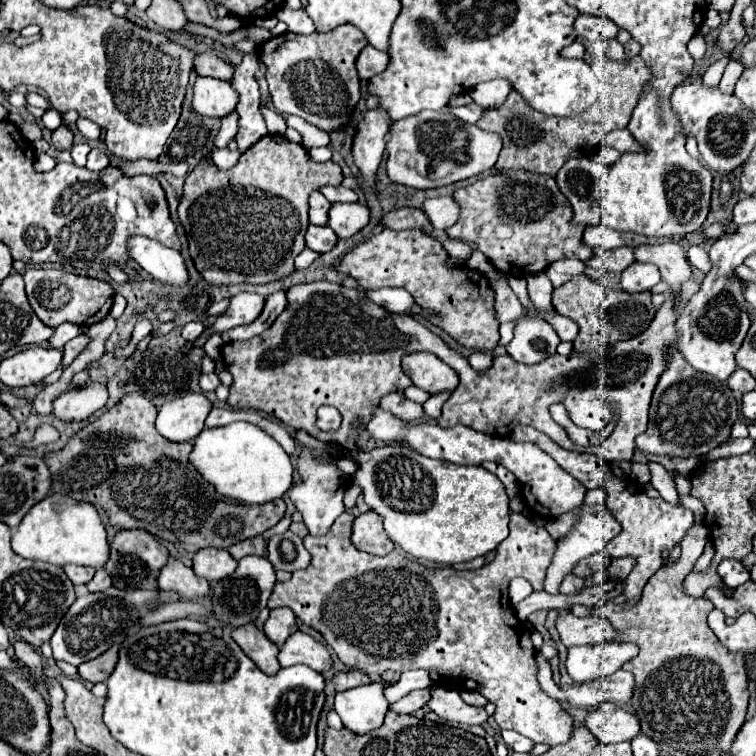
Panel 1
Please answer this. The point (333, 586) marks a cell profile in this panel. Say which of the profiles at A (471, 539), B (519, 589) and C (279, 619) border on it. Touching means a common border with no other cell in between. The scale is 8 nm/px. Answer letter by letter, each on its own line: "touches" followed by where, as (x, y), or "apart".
A: touches (508, 532)
B: touches (509, 584)
C: touches (289, 609)

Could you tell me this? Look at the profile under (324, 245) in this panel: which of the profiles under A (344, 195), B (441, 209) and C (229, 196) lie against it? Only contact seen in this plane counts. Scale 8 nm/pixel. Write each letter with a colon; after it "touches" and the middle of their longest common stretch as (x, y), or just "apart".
A: apart
B: apart
C: touches (304, 235)

